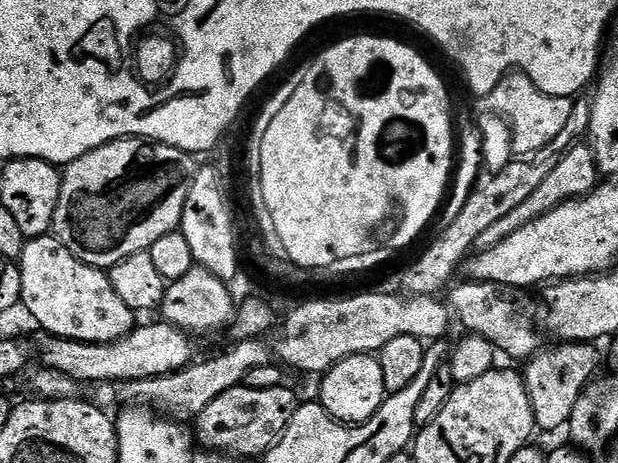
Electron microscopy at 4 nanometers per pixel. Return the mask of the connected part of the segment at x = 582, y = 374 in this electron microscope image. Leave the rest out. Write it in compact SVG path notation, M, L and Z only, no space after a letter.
M564 342L556 344L553 350L541 349L535 356L527 359L525 370L522 370L524 387L530 396L532 411L536 417L536 425L542 431L560 430L563 431L570 420L570 412L574 412L574 404L584 395L584 390L597 377L596 369L600 366L600 354L596 351L595 345L587 342Z

